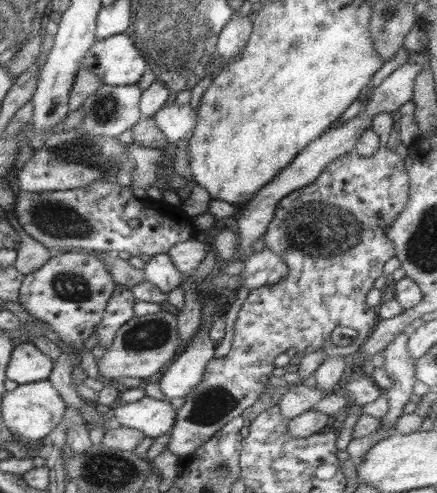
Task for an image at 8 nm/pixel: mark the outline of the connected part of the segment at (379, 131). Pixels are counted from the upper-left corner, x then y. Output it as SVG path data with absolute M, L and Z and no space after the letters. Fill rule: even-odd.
M381 111L373 116L371 121L371 129L377 137L379 137L379 148L375 154L368 156L367 158L362 156L357 156L357 154L347 152L331 163L327 164L326 167L321 171L321 174L317 176L312 183L309 183L306 187L297 189L296 191L291 191L289 195L285 195L274 208L273 217L268 223L267 229L264 231L265 234L265 247L268 250L273 251L275 255L279 255L280 259L283 259L287 269L288 275L280 280L277 284L271 284L270 286L261 286L255 288L254 290L249 290L247 297L239 308L237 317L233 324L234 336L231 342L230 350L223 357L217 357L216 359L211 359L207 362L204 367L204 374L202 381L199 385L196 385L185 397L185 402L179 410L177 410L177 417L174 418L174 424L171 427L169 444L166 449L168 449L173 455L181 457L182 455L191 455L192 451L195 451L196 447L199 447L202 443L208 441L208 439L221 427L233 418L240 417L243 411L255 402L262 392L264 391L264 385L266 384L267 378L271 375L271 370L274 368L273 359L277 357L280 353L283 353L289 347L295 347L297 354L304 355L310 351L321 350L324 353L324 359L334 356L334 355L349 355L350 353L355 353L359 347L363 345L363 342L370 336L370 333L374 330L376 323L379 320L376 314L376 309L369 307L366 304L366 293L373 287L373 282L377 277L382 275L383 265L390 258L394 257L394 245L391 239L387 237L386 231L388 227L391 227L392 221L395 216L403 210L405 203L408 199L408 189L409 189L409 179L407 176L407 171L405 169L404 160L397 155L396 151L386 148L387 138L389 137L389 132L393 128L394 114L390 114L386 111ZM334 327L350 327L354 329L357 336L353 342L348 345L339 347L333 344L333 341L329 338L329 333L333 331Z

